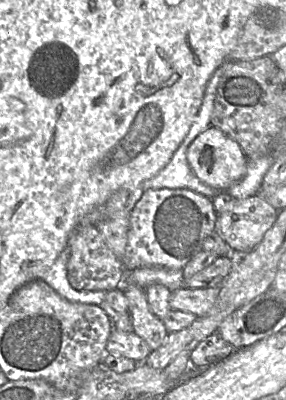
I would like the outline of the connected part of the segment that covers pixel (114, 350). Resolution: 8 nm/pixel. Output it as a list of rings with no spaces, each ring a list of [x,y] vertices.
[[[111,324],[111,332],[106,343],[106,350],[110,354],[120,355],[134,360],[137,364],[153,351],[148,344],[134,332],[121,332]]]

